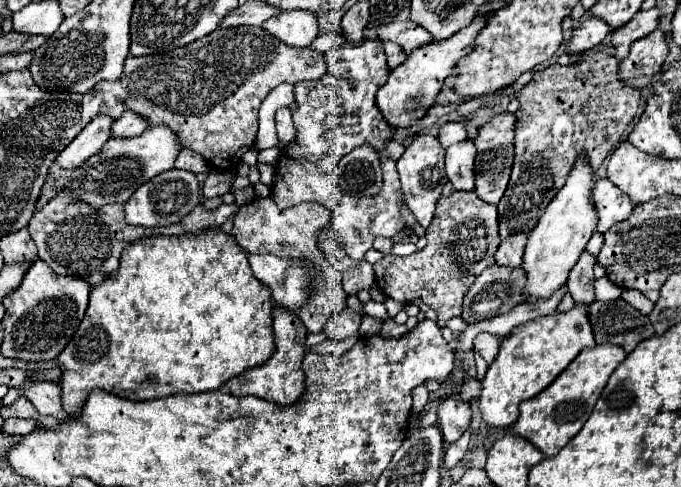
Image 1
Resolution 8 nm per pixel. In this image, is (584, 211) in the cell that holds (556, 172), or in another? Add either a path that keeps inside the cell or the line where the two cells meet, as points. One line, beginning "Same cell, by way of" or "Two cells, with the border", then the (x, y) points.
Two cells, with the border (528, 234), (534, 229), (534, 226), (542, 217), (544, 210), (554, 199), (554, 196), (564, 187), (579, 157), (586, 157), (594, 170)

